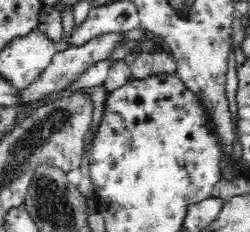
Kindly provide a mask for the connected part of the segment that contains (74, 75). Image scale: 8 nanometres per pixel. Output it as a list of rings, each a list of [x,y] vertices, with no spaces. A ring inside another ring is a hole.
[[[109,33],[102,34],[97,38],[93,38],[91,42],[87,42],[85,46],[79,46],[79,48],[68,48],[63,51],[57,51],[52,57],[49,66],[39,74],[39,76],[31,83],[29,86],[25,88],[18,89],[18,100],[23,103],[35,103],[37,100],[41,100],[41,98],[46,98],[51,94],[51,92],[59,92],[68,86],[71,86],[87,68],[93,66],[95,62],[99,62],[100,60],[105,60],[111,56],[111,52],[119,44],[121,44],[121,40],[123,38],[127,38],[128,36],[125,33],[117,34],[117,33]]]

